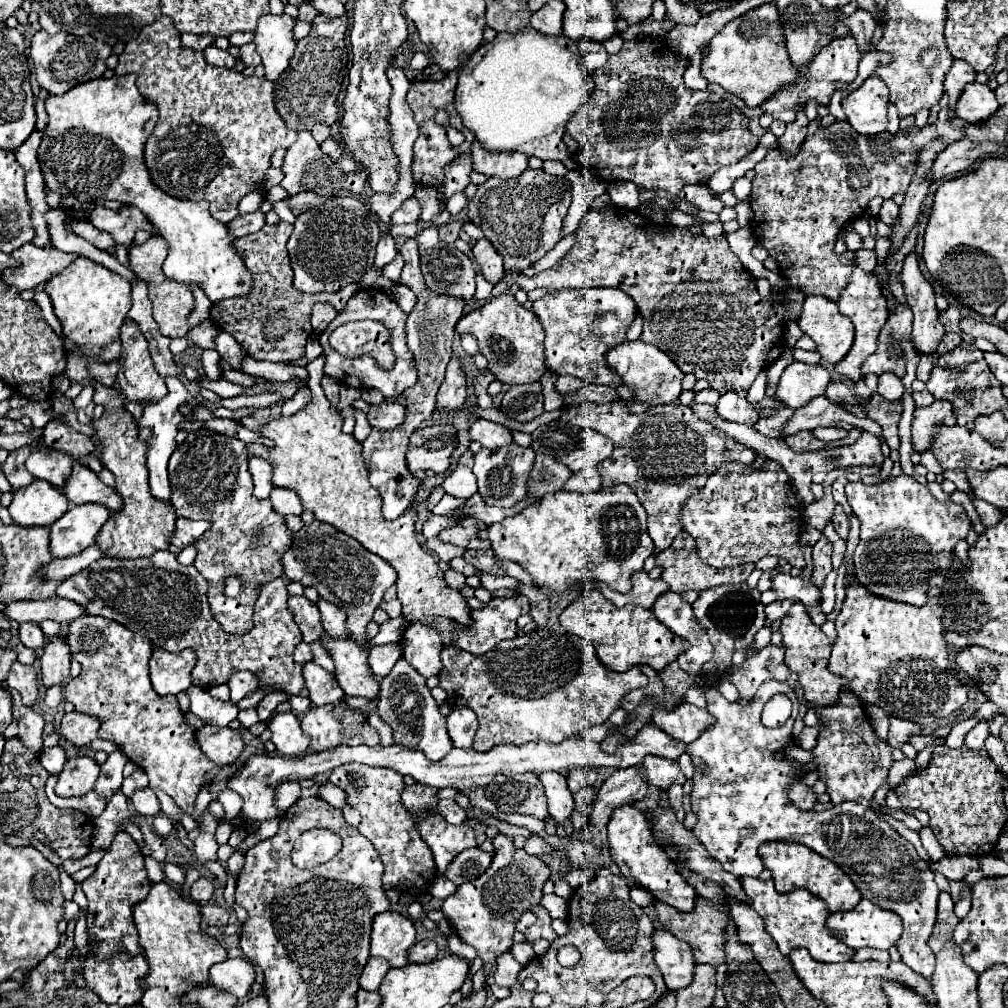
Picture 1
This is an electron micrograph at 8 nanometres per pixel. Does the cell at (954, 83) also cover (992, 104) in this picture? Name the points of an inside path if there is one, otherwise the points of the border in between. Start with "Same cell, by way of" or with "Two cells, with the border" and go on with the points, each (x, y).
Two cells, with the border (956, 117), (955, 106), (961, 92), (963, 92), (967, 84), (975, 81)

